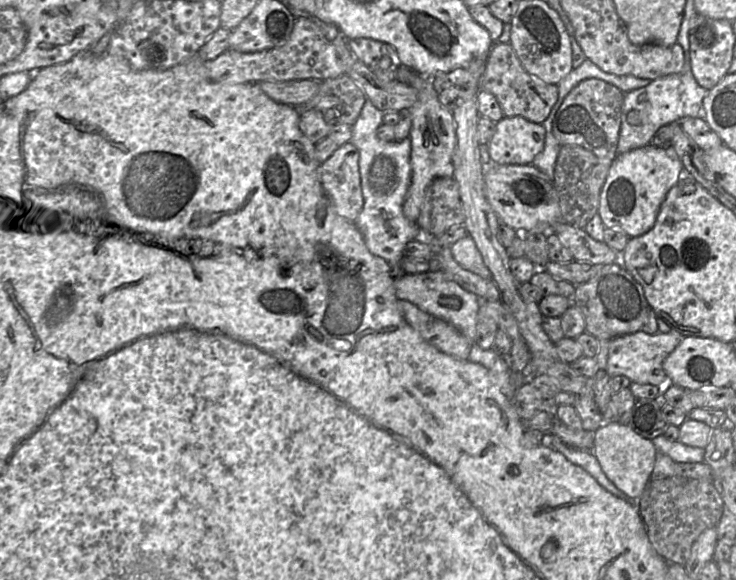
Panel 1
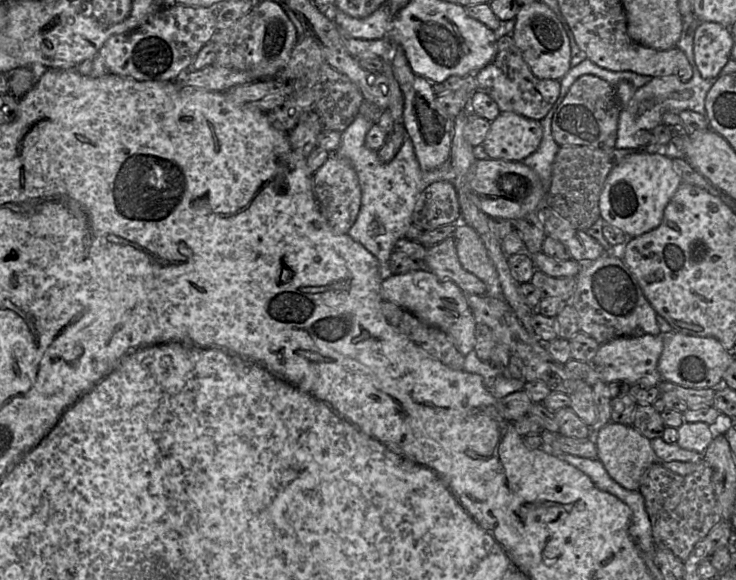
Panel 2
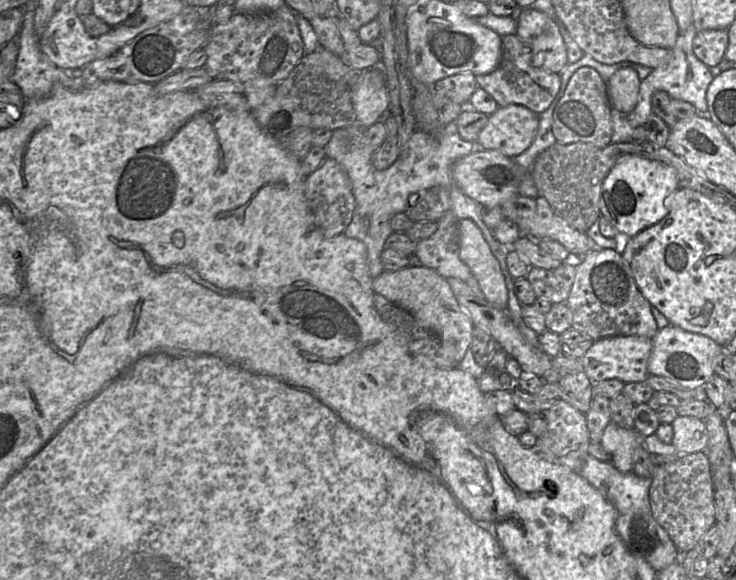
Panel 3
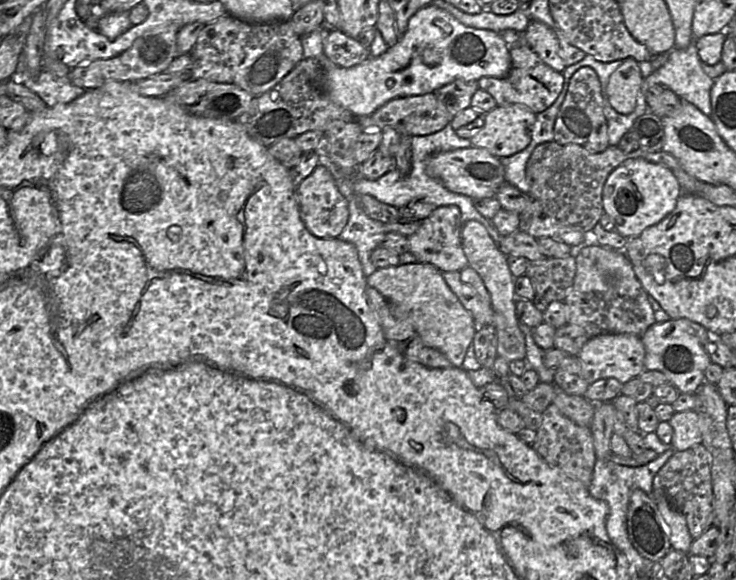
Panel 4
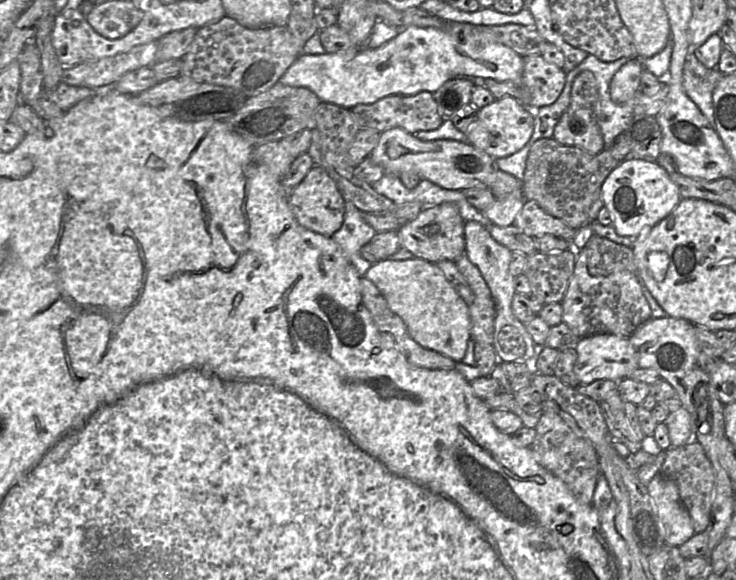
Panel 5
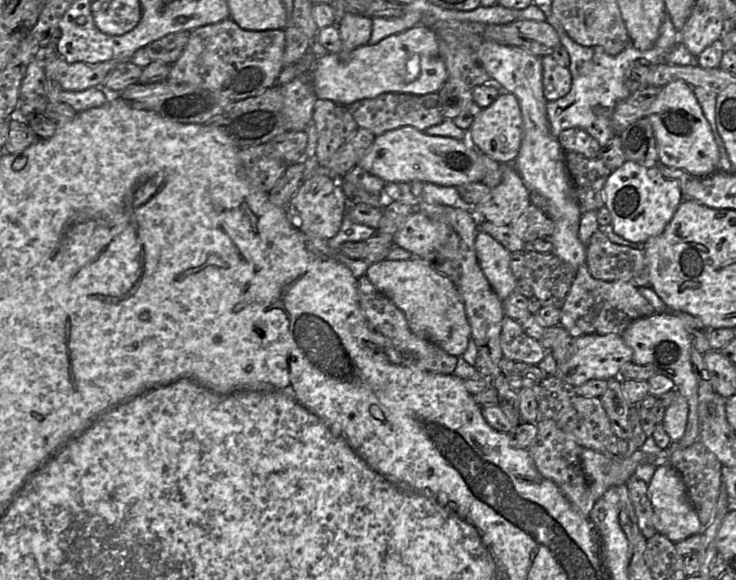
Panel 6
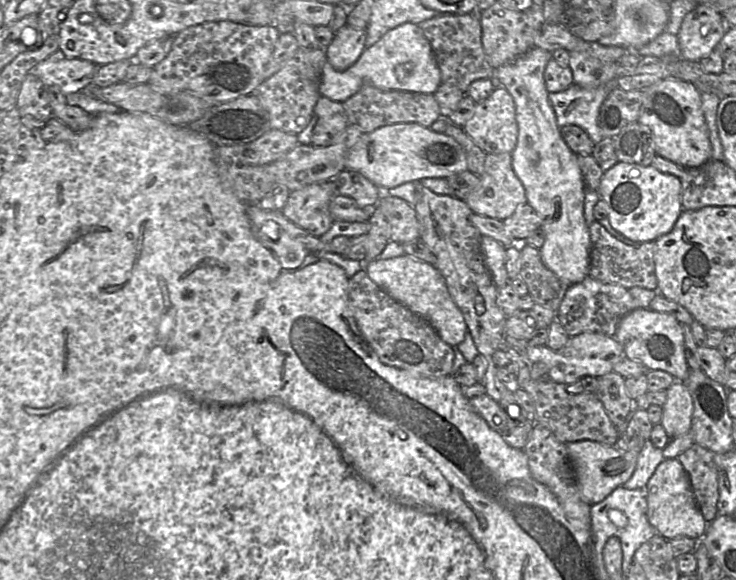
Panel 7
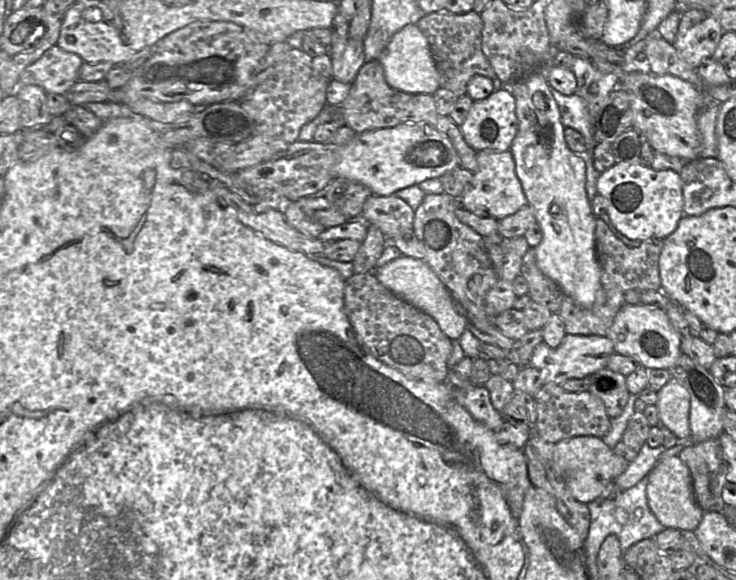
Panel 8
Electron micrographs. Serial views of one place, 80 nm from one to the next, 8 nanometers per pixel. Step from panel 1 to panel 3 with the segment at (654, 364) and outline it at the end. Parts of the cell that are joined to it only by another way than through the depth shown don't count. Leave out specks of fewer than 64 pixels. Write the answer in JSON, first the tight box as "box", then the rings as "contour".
{"box":[581,336,652,384],"contour":[[[612,336],[598,339],[581,358],[583,371],[592,384],[608,379],[642,383],[649,376],[647,366],[652,348],[652,339],[647,337]]]}

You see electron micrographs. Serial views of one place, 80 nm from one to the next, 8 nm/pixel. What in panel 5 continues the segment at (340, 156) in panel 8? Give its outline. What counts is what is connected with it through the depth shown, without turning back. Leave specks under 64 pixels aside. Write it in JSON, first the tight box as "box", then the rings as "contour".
{"box":[369,128,496,190],"contour":[[[402,128],[381,132],[378,144],[369,156],[375,164],[384,169],[385,173],[399,177],[402,173],[411,172],[420,179],[427,179],[449,190],[488,188],[488,177],[496,167],[496,159],[469,142],[448,139],[422,141]]]}

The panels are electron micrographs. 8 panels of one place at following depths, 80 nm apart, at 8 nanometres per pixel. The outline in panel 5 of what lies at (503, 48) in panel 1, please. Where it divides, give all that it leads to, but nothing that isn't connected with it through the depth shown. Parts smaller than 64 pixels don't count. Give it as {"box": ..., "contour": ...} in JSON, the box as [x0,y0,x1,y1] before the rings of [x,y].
{"box":[480,55,567,109],"contour":[[[541,55],[524,56],[523,61],[523,73],[518,81],[484,79],[480,83],[495,99],[511,96],[530,109],[553,104],[563,91],[567,73],[546,62]]]}

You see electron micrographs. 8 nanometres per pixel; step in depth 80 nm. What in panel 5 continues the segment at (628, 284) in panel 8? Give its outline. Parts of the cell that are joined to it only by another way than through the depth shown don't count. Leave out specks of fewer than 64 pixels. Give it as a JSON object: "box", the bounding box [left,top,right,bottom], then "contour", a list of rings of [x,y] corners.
{"box":[585,235,638,276],"contour":[[[593,235],[585,248],[591,276],[608,276],[620,271],[638,274],[634,253],[630,247]]]}

